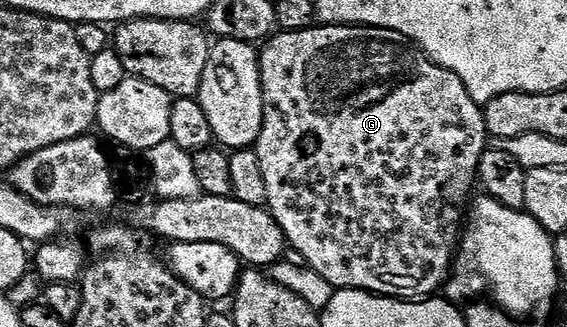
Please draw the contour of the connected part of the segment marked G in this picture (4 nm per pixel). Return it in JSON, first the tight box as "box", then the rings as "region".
{"box":[255,24,487,300],"region":[[[321,24],[312,28],[304,28],[298,32],[278,31],[276,34],[270,36],[268,40],[264,41],[259,55],[261,58],[261,89],[263,90],[263,126],[255,145],[255,151],[263,170],[263,182],[267,182],[267,198],[269,199],[267,207],[271,215],[275,218],[275,222],[279,222],[288,247],[292,251],[294,248],[302,256],[298,257],[308,267],[314,268],[323,278],[327,278],[327,282],[334,290],[339,288],[359,288],[362,292],[375,292],[379,296],[392,296],[394,300],[420,300],[432,297],[436,293],[433,291],[441,283],[442,287],[450,275],[451,265],[454,263],[455,253],[459,248],[459,237],[463,232],[463,217],[466,215],[467,205],[474,195],[473,184],[475,188],[475,185],[478,183],[477,171],[479,170],[479,162],[483,158],[483,154],[487,151],[487,143],[485,144],[485,140],[487,141],[485,114],[482,105],[471,98],[467,86],[463,86],[463,82],[457,75],[451,70],[439,67],[424,52],[418,50],[412,40],[409,40],[406,36],[399,34],[395,30],[350,26],[348,24]]]}

